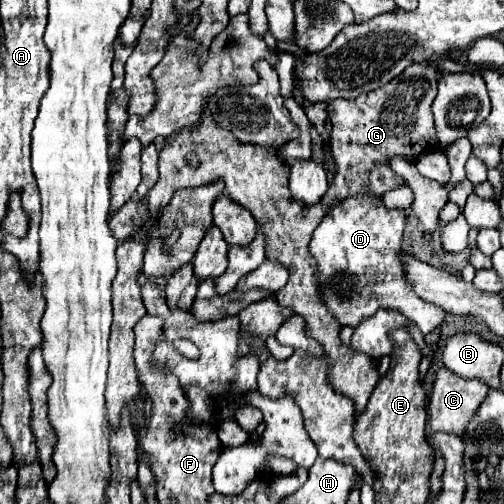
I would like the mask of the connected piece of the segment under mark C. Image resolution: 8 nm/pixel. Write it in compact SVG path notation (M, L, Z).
M440 368L436 372L436 380L434 380L434 390L432 390L432 398L430 398L430 434L434 432L448 432L448 434L464 434L468 422L472 420L472 416L476 414L476 410L480 408L480 404L484 402L484 398L488 396L490 386L486 386L480 380L464 380L452 372L448 372L446 368Z

